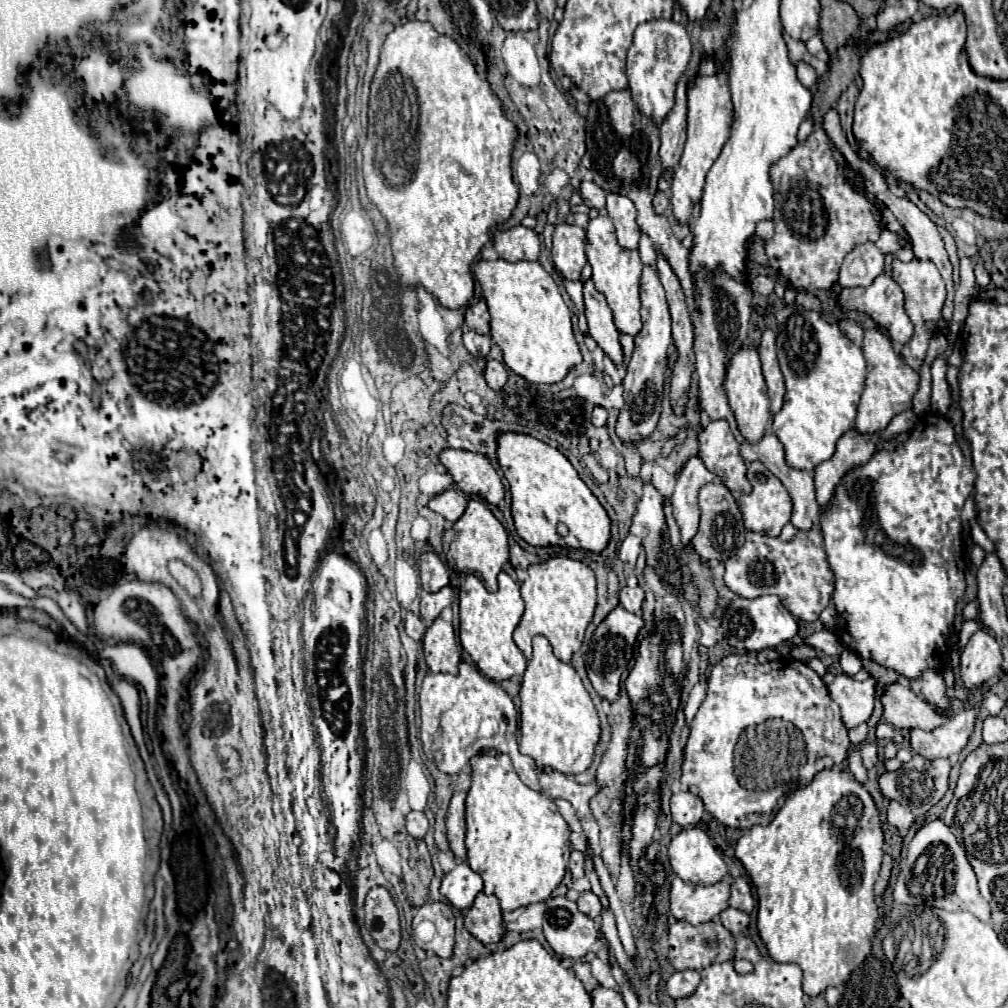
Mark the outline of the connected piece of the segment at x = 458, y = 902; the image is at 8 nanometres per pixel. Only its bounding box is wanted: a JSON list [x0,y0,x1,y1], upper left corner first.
[441,864,483,910]

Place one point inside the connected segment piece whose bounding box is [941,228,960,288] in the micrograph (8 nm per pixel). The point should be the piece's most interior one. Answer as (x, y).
(948, 239)

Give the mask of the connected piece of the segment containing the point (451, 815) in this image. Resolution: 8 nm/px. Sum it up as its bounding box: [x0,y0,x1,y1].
[447,792,467,860]

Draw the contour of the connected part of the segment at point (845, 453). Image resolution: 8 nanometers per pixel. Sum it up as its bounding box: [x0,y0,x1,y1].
[815,430,879,512]

